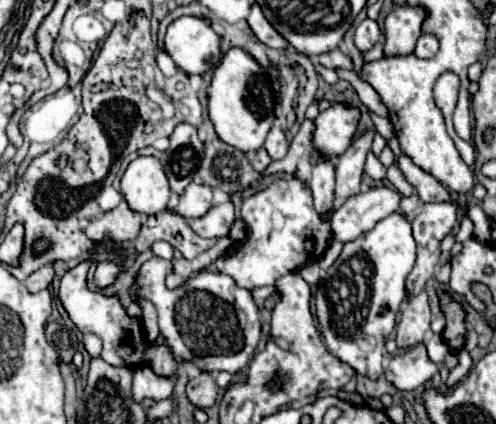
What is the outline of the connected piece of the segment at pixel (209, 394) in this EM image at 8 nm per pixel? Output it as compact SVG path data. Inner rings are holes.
M200 372L200 376L188 380L186 384L186 394L190 398L190 402L196 408L210 408L216 402L216 394L218 394L218 386L214 382L214 374L210 372Z

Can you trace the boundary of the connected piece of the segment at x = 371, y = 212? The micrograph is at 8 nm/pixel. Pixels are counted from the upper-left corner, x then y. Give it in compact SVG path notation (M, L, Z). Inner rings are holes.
M376 186L350 196L332 216L332 236L340 242L356 240L356 236L374 228L384 216L398 210L402 194L386 186Z

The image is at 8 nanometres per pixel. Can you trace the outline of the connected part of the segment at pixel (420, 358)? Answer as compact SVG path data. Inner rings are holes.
M424 344L404 350L386 364L384 378L398 390L416 390L438 372L438 364L428 358Z

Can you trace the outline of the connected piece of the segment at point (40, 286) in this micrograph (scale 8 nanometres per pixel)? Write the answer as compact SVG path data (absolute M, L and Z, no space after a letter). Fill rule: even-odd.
M42 266L42 268L36 270L34 274L30 274L30 276L24 280L24 284L26 284L26 288L28 288L30 292L40 292L40 290L44 290L44 288L50 286L52 278L54 278L52 266Z

